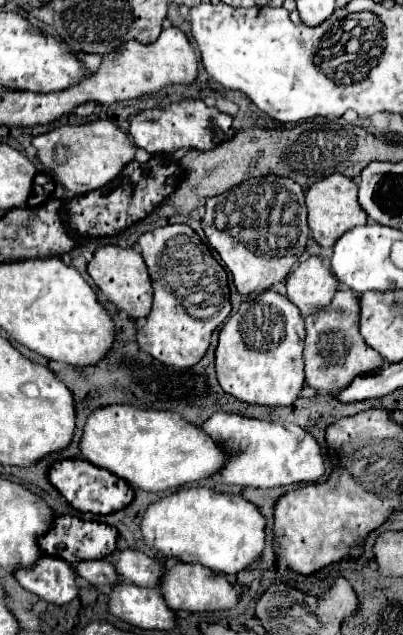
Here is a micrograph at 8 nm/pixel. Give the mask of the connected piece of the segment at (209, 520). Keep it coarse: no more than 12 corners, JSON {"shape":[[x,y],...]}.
{"shape":[[178,490],[142,516],[144,544],[236,574],[264,548],[242,496]]}

